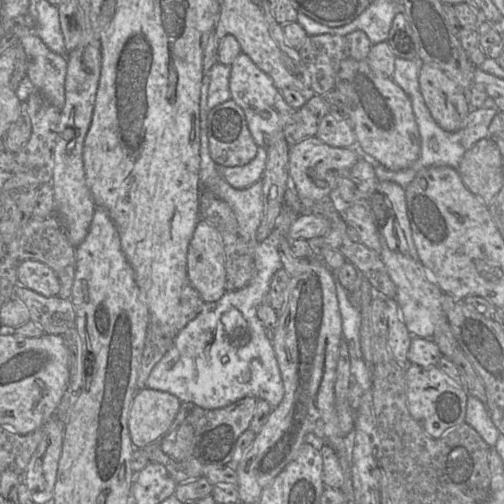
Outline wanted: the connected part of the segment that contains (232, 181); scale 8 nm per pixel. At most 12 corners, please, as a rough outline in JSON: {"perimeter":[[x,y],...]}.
{"perimeter":[[267,149],[243,166],[217,165],[222,178],[235,189],[262,179]]}

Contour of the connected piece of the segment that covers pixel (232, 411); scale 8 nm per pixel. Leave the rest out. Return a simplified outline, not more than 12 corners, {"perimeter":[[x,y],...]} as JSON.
{"perimeter":[[257,399],[182,402],[143,448],[179,484],[237,486],[235,451]]}

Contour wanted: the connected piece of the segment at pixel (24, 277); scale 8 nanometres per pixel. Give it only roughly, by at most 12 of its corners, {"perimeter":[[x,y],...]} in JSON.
{"perimeter":[[33,260],[19,262],[20,286],[45,297],[59,296],[54,271]]}

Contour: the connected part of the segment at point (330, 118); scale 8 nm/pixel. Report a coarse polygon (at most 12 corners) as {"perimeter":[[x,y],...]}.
{"perimeter":[[331,112],[316,137],[332,147],[354,148],[350,120]]}

